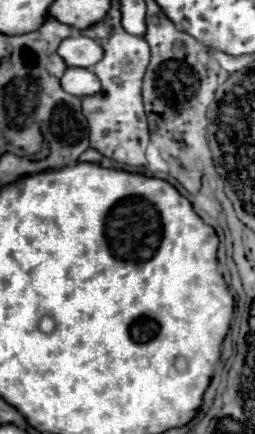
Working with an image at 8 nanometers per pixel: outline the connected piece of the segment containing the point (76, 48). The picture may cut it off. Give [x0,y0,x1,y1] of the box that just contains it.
[58,35,102,69]

